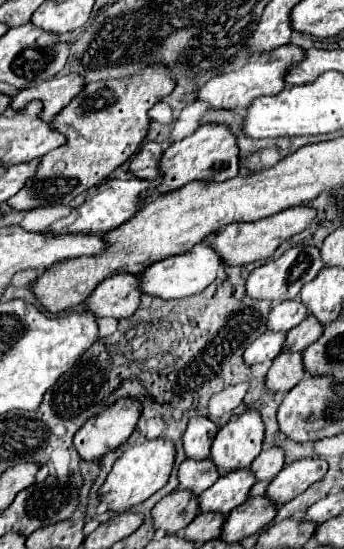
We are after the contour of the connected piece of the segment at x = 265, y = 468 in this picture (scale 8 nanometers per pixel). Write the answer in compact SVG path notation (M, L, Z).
M269 448L263 450L255 462L251 462L251 472L257 482L261 480L273 480L273 476L283 468L283 450L281 448Z

